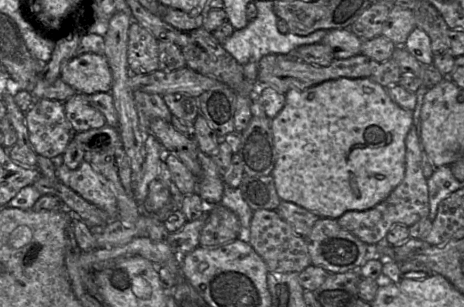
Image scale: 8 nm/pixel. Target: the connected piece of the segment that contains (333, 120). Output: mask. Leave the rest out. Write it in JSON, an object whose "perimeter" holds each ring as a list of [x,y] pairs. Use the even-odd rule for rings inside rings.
{"perimeter":[[[338,78],[328,80],[305,90],[291,89],[286,94],[283,109],[271,120],[273,143],[277,159],[272,171],[275,188],[282,201],[294,203],[317,216],[338,219],[347,211],[366,211],[384,201],[391,192],[402,182],[405,176],[405,138],[413,125],[411,110],[404,109],[393,102],[386,88],[368,78]]]}

